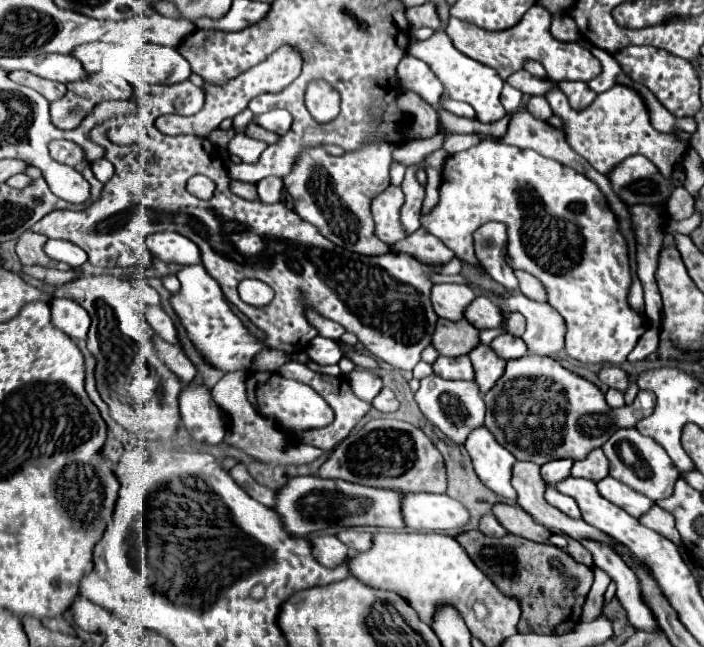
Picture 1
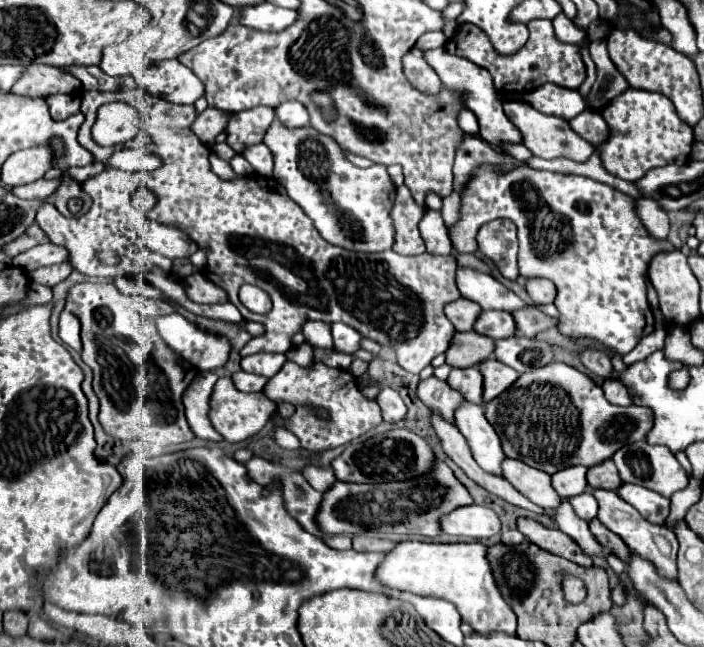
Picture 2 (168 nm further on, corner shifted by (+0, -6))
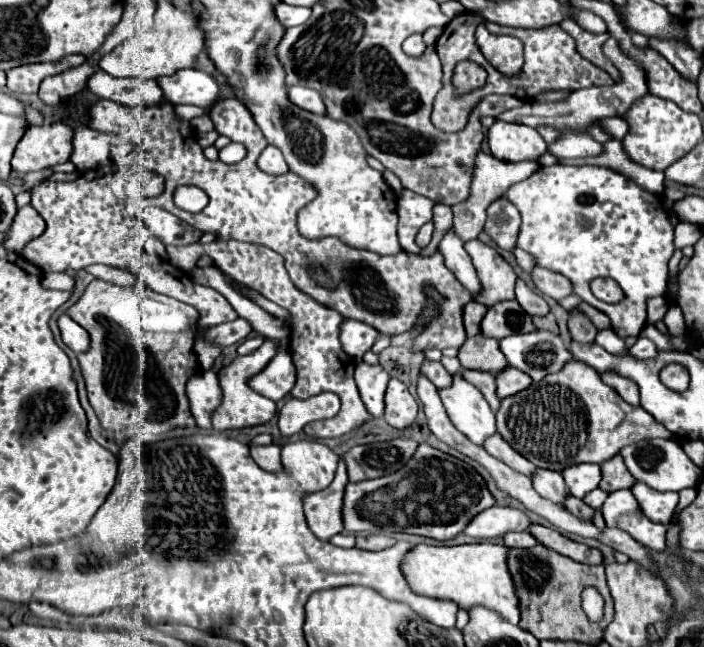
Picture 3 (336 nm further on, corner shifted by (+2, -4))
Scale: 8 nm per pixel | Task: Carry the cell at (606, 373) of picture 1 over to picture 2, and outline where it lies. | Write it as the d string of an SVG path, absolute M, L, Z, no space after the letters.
M585 350L583 354L581 354L581 362L583 362L583 366L589 370L589 372L593 372L593 374L597 374L599 378L603 378L603 380L613 380L613 366L611 366L611 358L605 354L605 352L599 352L599 350Z

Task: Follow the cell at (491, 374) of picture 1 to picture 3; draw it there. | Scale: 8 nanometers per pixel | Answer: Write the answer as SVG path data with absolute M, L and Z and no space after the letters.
M507 368L507 372L499 372L497 376L497 392L499 392L499 398L507 398L507 396L513 396L525 388L531 386L531 378L525 374L525 372L519 372L515 368Z

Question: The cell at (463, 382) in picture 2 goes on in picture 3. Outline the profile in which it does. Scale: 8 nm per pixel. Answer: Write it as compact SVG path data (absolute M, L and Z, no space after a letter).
M463 370L463 376L467 376L467 380L471 380L471 384L475 384L483 392L483 396L489 402L491 410L497 412L501 400L495 394L495 388L497 388L495 386L495 376L489 374L489 372L477 372L477 370Z

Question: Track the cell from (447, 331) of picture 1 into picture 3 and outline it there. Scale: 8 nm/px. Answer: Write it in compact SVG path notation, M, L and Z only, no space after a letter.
M483 334L467 338L463 348L459 348L457 358L465 370L483 370L499 374L509 366L507 358L499 350L499 342L495 338L485 338Z

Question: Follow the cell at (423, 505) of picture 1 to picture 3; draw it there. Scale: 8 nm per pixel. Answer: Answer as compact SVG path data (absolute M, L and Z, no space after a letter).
M491 506L483 510L471 524L465 528L465 534L481 540L491 540L505 536L507 532L525 532L531 526L531 520L525 512L505 506Z

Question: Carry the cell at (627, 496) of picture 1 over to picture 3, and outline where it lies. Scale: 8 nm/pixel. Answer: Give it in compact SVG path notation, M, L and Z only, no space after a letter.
M635 484L631 490L633 490L643 514L651 522L659 522L665 526L671 522L677 502L679 502L677 492L655 492L653 488L647 488L647 484Z

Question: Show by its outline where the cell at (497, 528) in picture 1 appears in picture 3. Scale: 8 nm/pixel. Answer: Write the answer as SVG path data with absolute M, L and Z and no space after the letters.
M511 532L503 536L503 542L507 548L533 548L537 540L529 532Z

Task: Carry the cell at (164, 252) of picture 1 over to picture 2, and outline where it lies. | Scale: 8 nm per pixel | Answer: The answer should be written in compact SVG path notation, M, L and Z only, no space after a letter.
M147 218L137 220L137 234L145 240L151 252L161 254L169 260L189 258L197 250L197 244L187 234L181 234L181 230L149 222Z

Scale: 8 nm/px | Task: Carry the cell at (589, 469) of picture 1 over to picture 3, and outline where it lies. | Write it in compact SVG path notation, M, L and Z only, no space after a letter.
M619 454L613 456L611 460L603 462L601 470L603 470L603 480L601 480L599 488L615 486L615 488L603 488L605 492L615 492L615 490L621 490L621 488L631 488L635 484L635 478L627 470L627 466L623 462L623 456L619 456Z

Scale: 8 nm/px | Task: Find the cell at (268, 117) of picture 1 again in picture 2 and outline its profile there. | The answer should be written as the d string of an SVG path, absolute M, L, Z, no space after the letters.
M283 102L275 108L275 118L287 128L299 128L309 124L309 114L301 102Z

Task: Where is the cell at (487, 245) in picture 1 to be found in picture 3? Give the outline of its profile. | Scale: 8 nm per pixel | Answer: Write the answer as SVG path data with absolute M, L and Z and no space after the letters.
M499 198L487 208L485 232L503 250L515 250L515 242L517 242L517 236L519 236L519 226L521 226L521 216L509 200Z

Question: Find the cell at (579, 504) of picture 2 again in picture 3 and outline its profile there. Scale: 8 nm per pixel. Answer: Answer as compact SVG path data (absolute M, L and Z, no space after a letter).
M595 488L595 490L591 490L591 492L589 492L589 494L587 494L583 500L585 500L585 502L591 506L591 508L601 508L607 496L609 496L607 492L603 492L603 490Z

